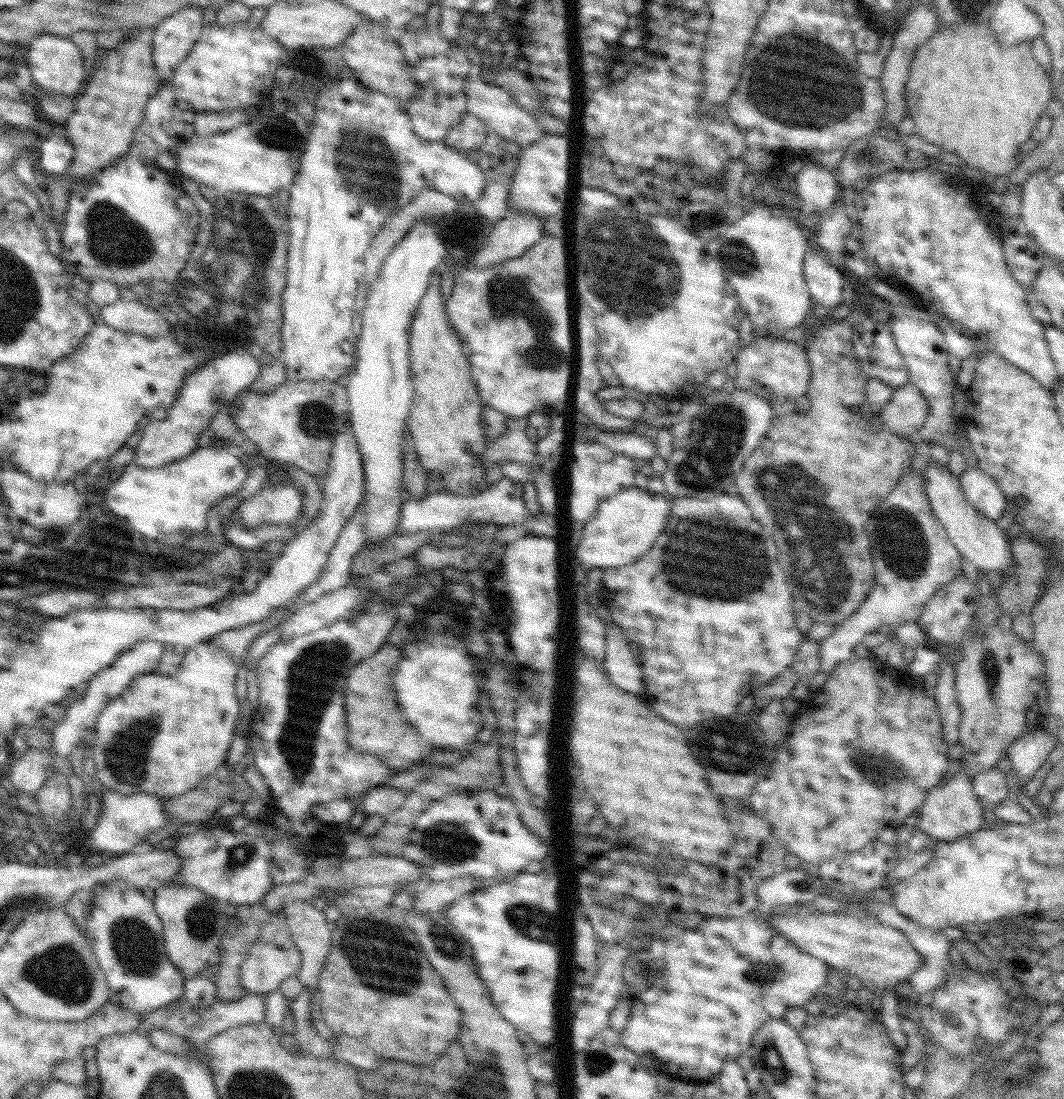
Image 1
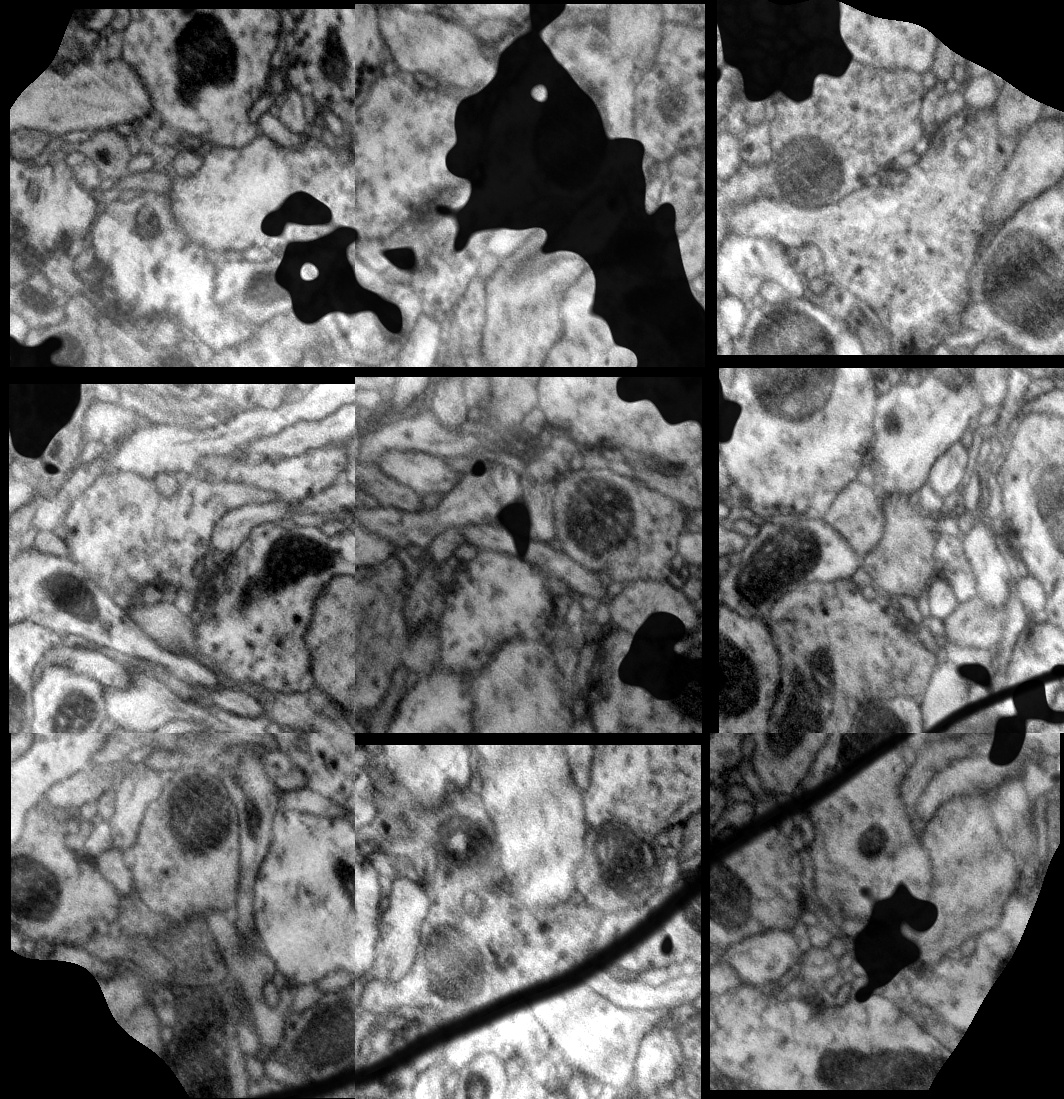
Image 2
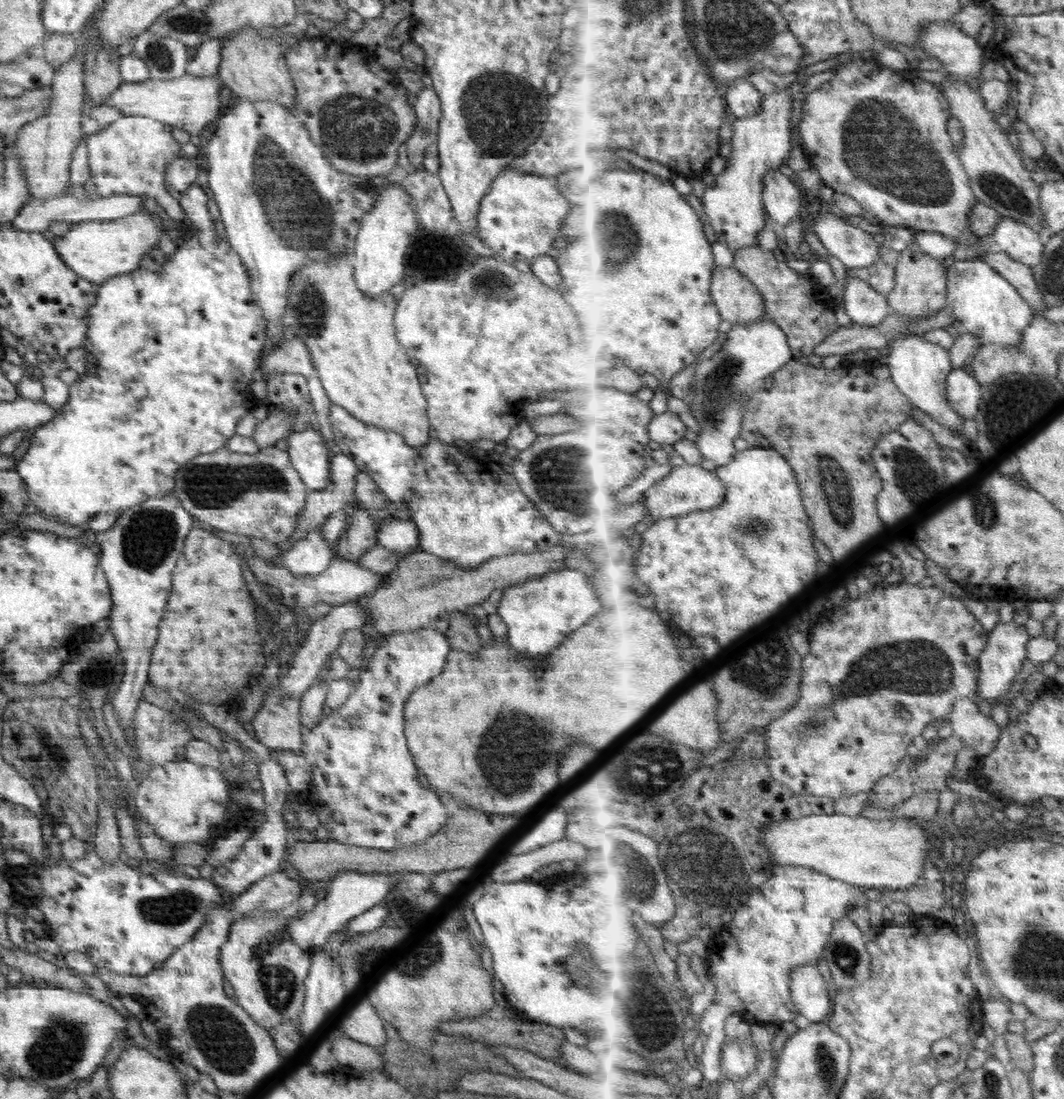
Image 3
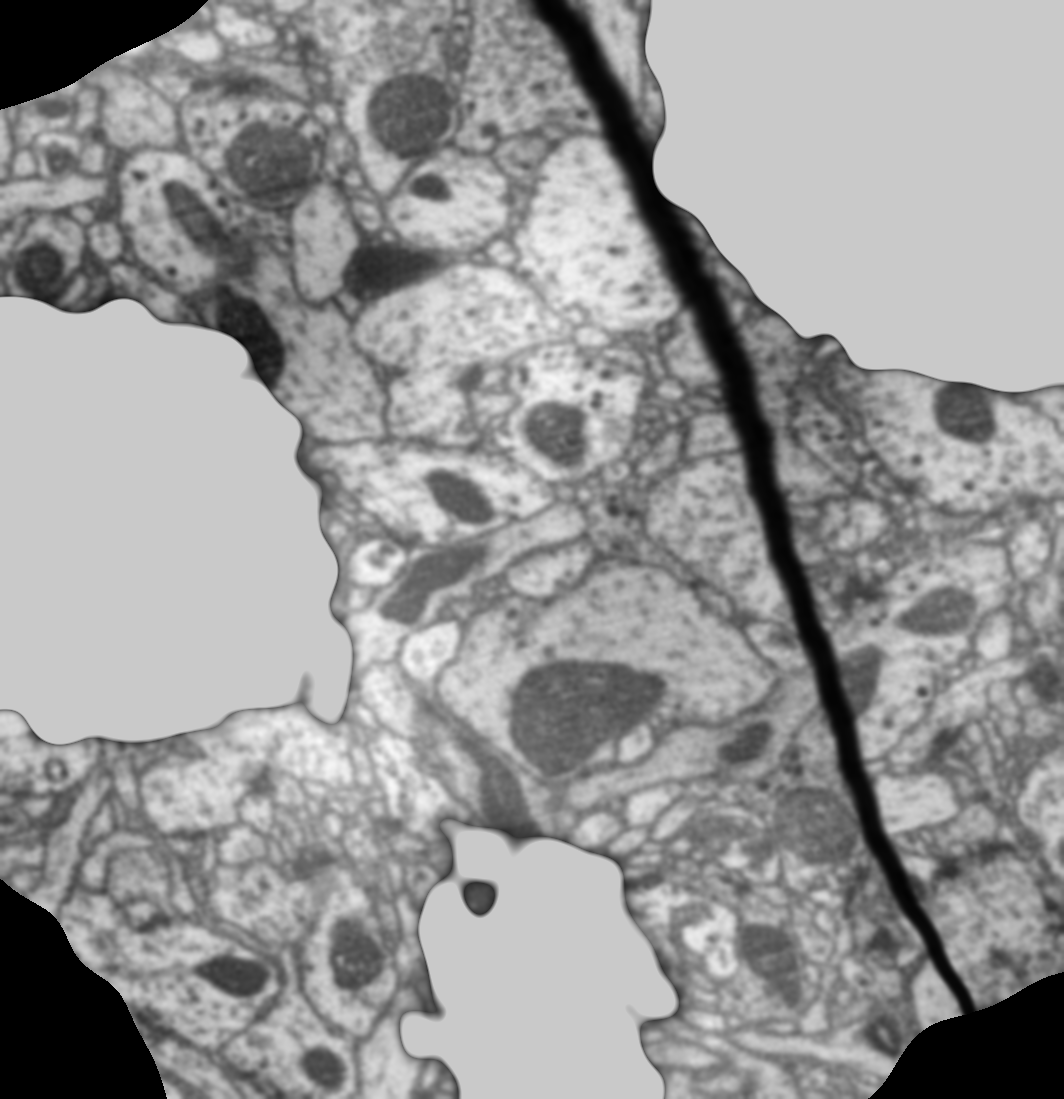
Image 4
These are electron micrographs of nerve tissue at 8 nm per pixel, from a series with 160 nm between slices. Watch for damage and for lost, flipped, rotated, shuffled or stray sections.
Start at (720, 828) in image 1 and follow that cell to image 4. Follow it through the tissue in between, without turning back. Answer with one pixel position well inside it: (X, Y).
(554, 682)

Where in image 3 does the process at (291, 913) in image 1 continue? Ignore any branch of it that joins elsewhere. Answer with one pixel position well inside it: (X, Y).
(360, 1021)

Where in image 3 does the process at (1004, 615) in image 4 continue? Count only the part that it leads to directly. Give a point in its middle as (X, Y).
(979, 732)

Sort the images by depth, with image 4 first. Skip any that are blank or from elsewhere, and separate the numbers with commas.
4, 3, 2, 1

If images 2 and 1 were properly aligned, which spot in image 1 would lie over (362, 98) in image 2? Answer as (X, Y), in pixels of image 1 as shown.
(167, 238)

